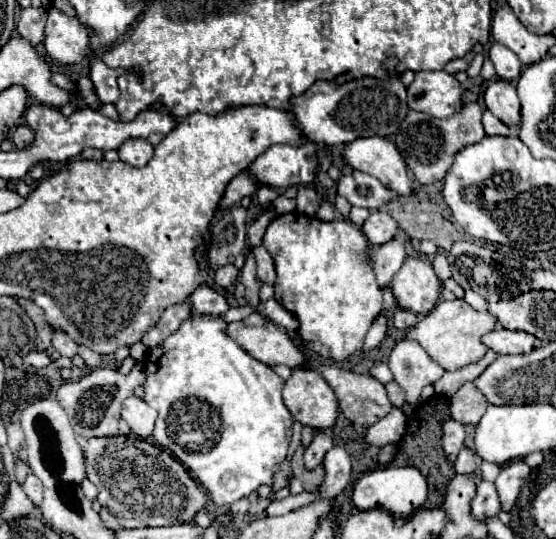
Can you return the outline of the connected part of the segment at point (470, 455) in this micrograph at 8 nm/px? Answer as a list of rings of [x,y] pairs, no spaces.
[[[464,447],[454,463],[454,471],[458,475],[474,475],[478,471],[478,457],[470,447]]]

